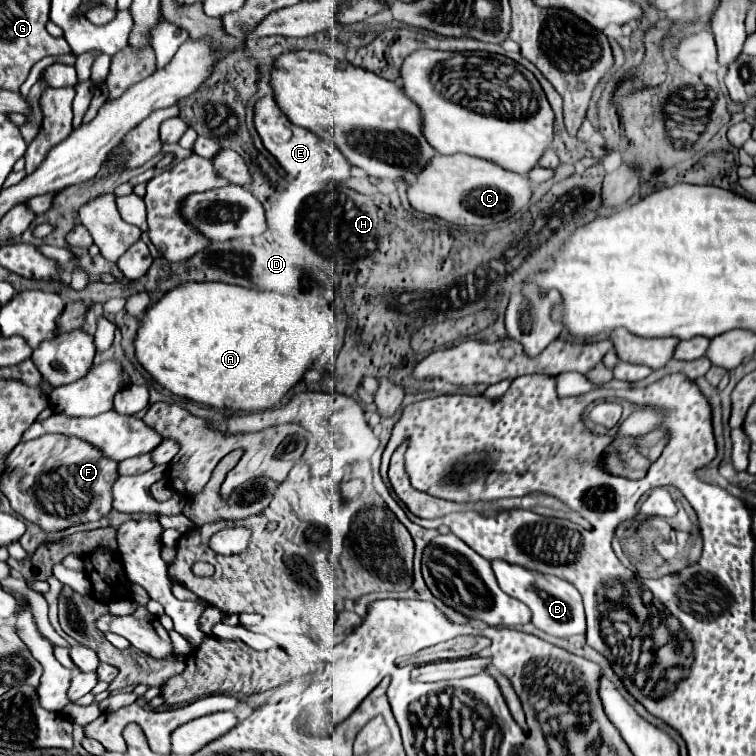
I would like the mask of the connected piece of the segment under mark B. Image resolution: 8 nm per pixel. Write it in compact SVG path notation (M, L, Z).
M494 560L492 570L500 588L514 596L516 600L524 602L532 610L532 624L552 636L574 636L586 632L586 618L580 592L566 580L556 578L552 574L542 574L536 570L528 570L518 564L510 564L504 560Z

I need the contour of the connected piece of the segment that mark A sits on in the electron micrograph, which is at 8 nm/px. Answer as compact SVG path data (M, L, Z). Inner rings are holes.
M188 282L166 292L148 308L134 346L140 364L172 394L214 408L260 412L276 408L286 392L304 378L304 372L324 354L330 336L330 320L294 296L222 282Z

